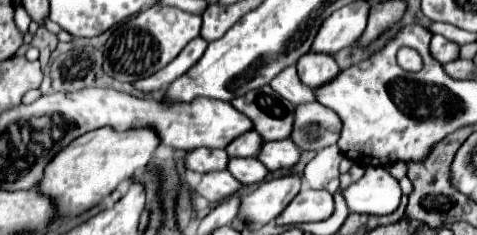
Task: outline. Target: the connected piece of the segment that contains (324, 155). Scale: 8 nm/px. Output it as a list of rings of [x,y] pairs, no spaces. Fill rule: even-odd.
[[[337,144],[320,150],[306,166],[304,170],[304,184],[308,188],[318,188],[318,190],[328,190],[336,192],[340,186],[339,166],[343,154]]]

